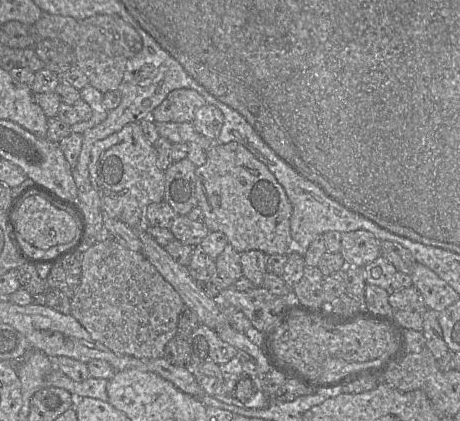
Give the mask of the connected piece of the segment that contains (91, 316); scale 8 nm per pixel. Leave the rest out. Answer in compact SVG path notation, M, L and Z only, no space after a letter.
M106 236L82 251L81 269L81 283L71 299L71 315L91 337L117 354L162 358L165 345L177 335L177 321L185 305L144 254Z

